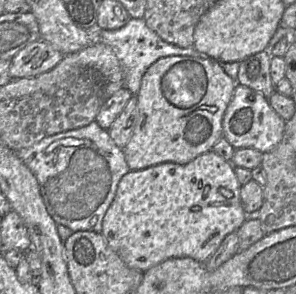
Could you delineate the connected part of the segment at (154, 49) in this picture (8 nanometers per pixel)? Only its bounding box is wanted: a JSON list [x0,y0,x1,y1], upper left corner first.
[89,18,210,96]

